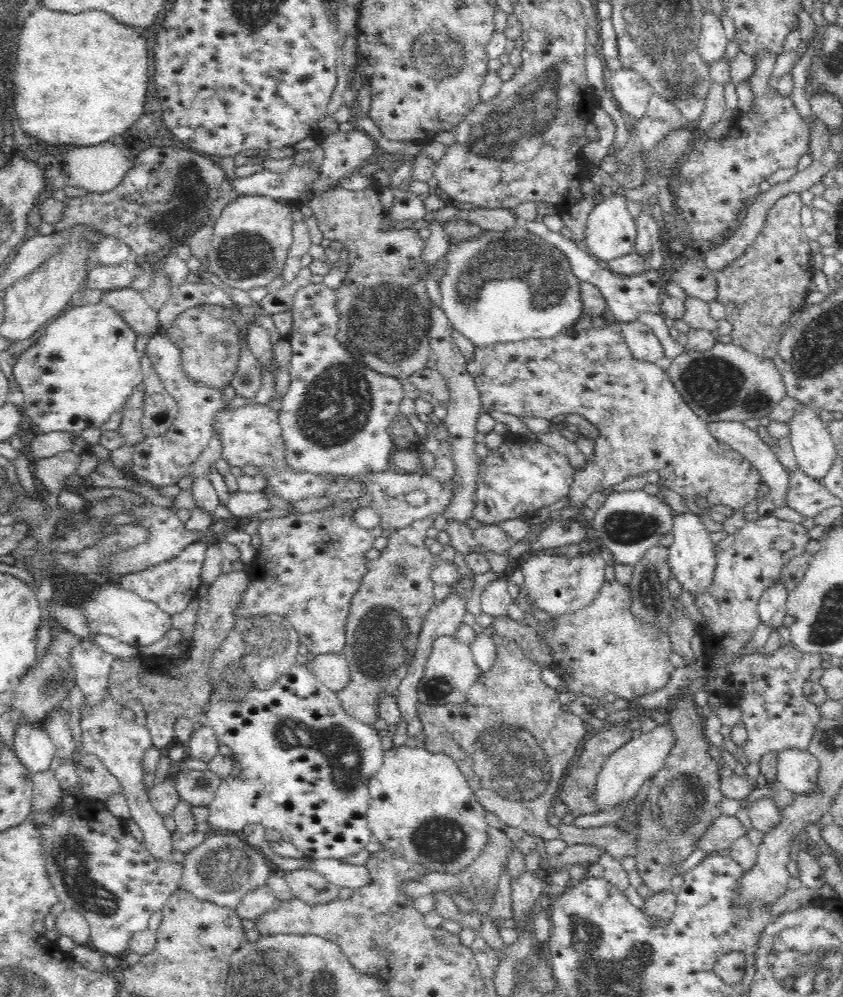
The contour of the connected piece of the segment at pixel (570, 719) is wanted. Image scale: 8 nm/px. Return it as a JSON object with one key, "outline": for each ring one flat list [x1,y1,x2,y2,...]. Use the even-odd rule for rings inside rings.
{"outline":[[483,620,484,632,492,637,498,650,496,662,490,670,481,672,474,685,469,688,462,704,433,705,419,702,416,704,417,716,424,725,425,748,429,752,440,752,456,761,459,769,477,795,481,805,496,814,506,826,525,830,531,836,539,836,544,841,562,839,567,845,590,844,602,847,604,852,616,859,638,854,636,832,624,833,613,824,600,827,581,828,573,823,553,826,548,823,552,812,553,799,560,790,567,766,576,756,580,742,586,734,585,723,588,718,581,718,572,711,562,711,558,693,544,684,542,669,524,654,523,649,503,634,495,633,492,622]]}

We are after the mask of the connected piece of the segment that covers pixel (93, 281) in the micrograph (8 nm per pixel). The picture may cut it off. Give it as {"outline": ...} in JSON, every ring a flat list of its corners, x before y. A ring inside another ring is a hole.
{"outline":[[130,260,120,266,96,266,88,271,85,277,87,288,100,289,103,291,130,287,139,272,139,267,134,260]]}

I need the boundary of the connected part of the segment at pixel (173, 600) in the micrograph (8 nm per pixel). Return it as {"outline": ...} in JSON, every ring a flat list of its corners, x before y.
{"outline":[[205,541,189,544,170,560,134,574,124,575,120,580,121,588,134,592,143,600,155,603,166,615,179,616,198,594,207,545,208,542]]}

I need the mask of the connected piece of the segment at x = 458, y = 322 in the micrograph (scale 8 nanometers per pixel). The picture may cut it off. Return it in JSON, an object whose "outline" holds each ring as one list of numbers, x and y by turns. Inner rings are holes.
{"outline":[[517,226,512,230,504,232,491,230,484,233,473,233,472,237,453,237,449,243,445,261,446,264,442,266,442,276,439,281,441,308,447,314,453,328,466,336,475,347,488,349,500,347,503,343,517,343,526,339,552,338,559,332,567,331,583,313,583,304,580,296,580,280,572,273,566,256,562,254,561,250,558,250,558,247,524,228]]}

